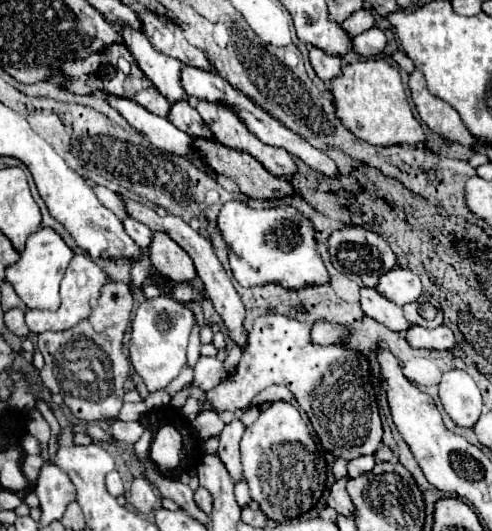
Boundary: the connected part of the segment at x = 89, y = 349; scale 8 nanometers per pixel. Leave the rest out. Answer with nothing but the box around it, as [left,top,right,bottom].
[37,281,133,421]

